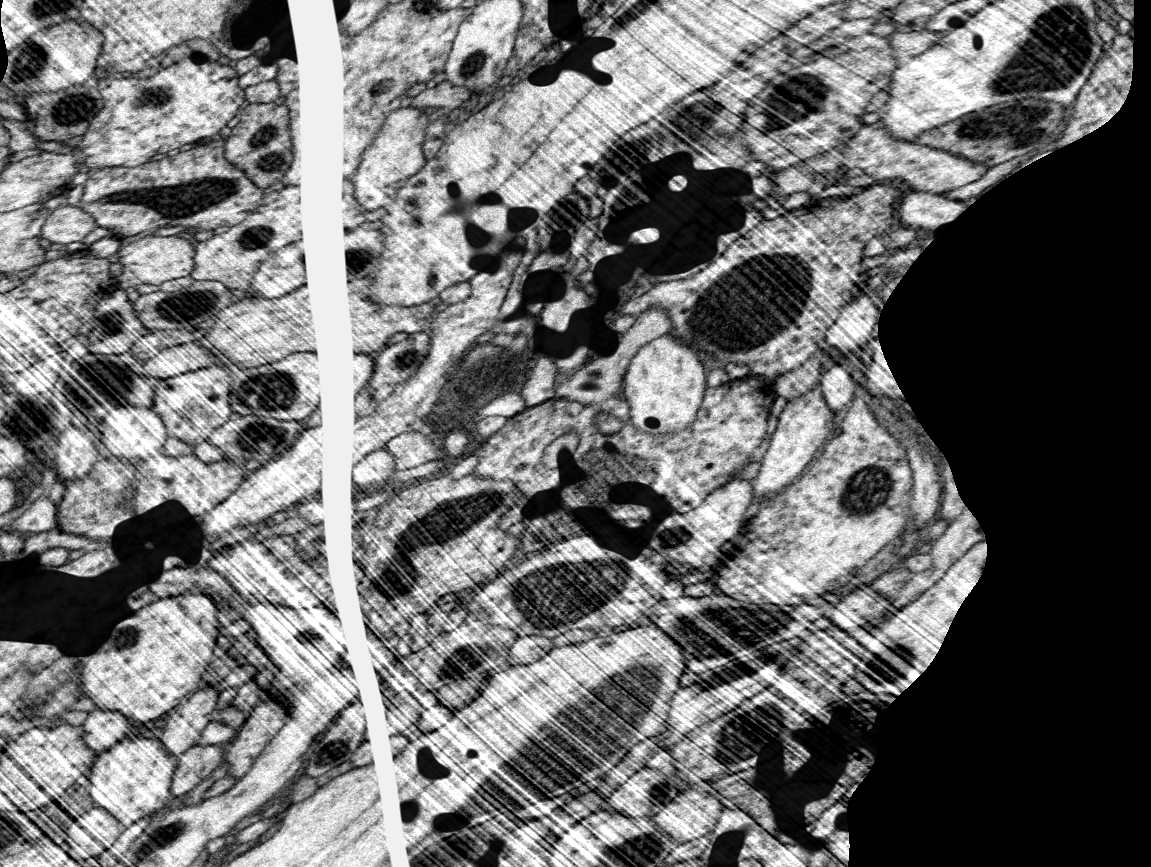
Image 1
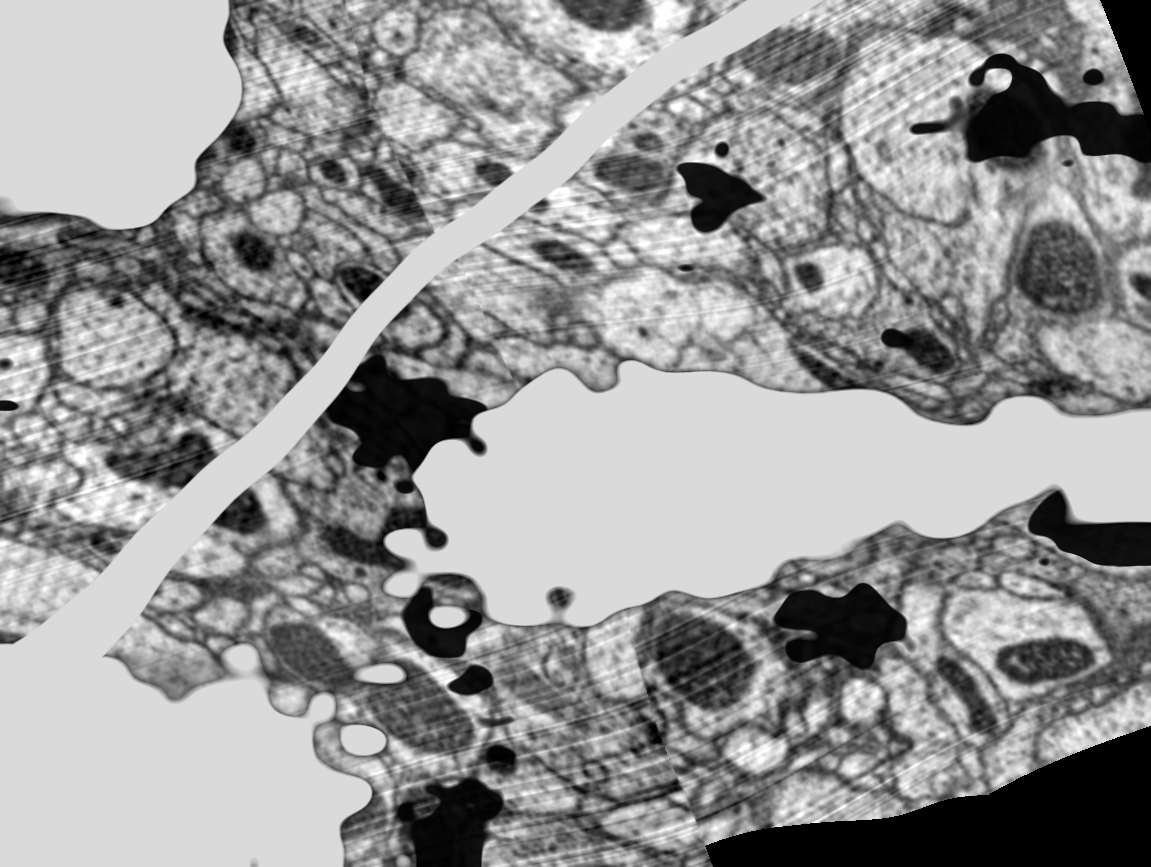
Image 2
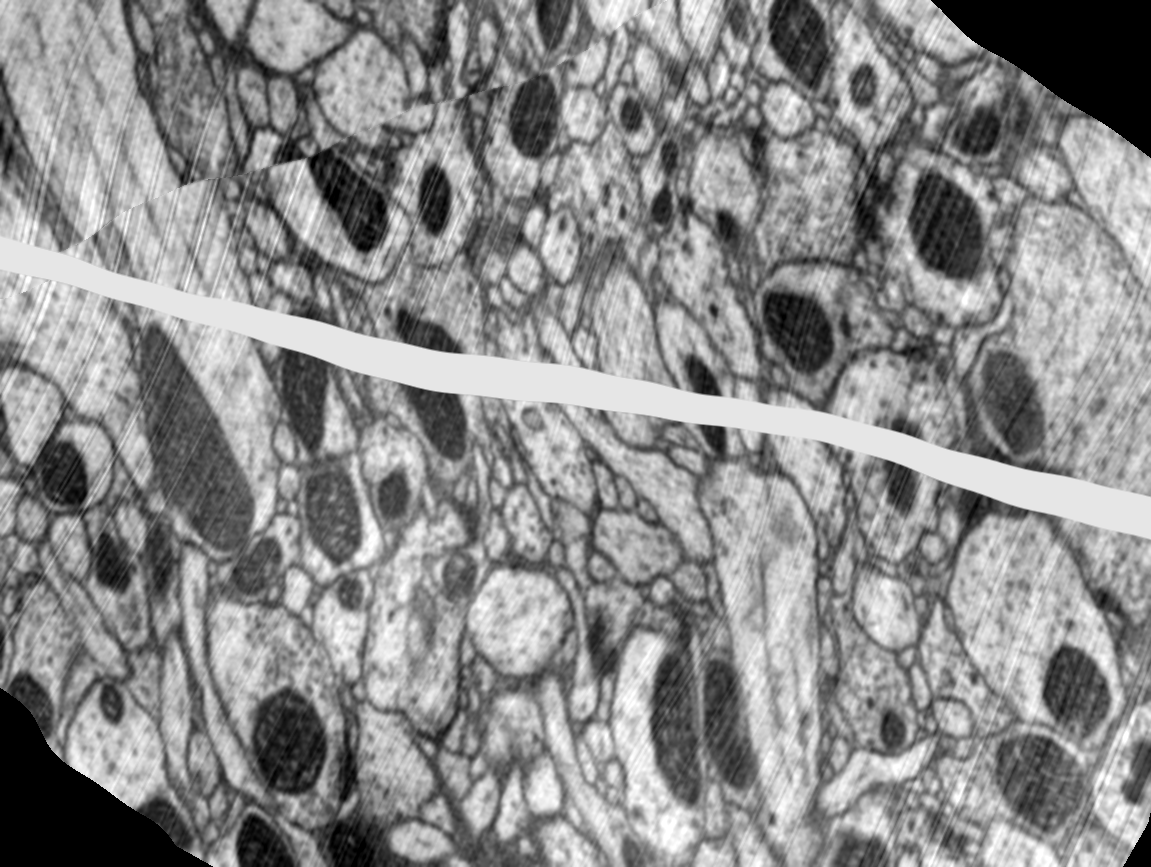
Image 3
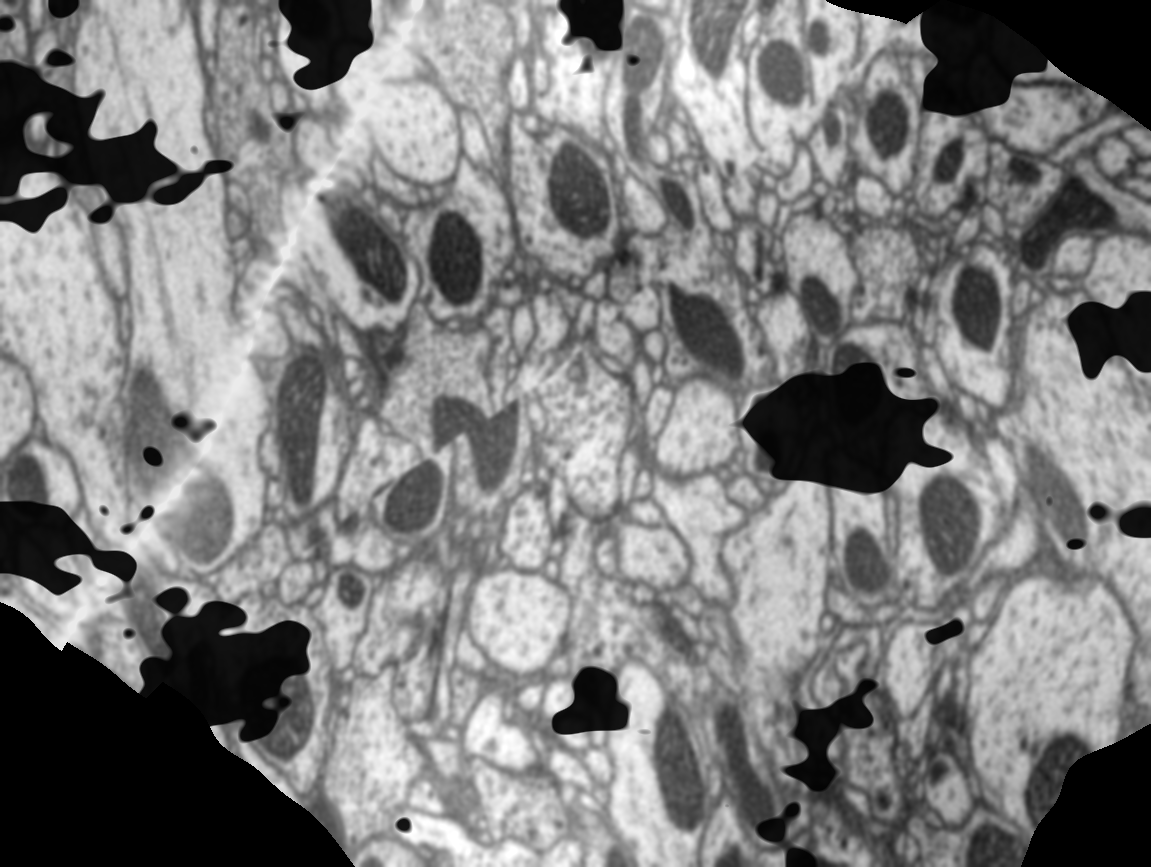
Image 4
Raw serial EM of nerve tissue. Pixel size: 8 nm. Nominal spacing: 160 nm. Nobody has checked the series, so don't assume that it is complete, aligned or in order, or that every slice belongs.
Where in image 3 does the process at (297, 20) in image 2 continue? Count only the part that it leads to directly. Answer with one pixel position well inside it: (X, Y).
(738, 35)

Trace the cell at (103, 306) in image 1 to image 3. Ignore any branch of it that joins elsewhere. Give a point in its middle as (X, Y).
(637, 125)

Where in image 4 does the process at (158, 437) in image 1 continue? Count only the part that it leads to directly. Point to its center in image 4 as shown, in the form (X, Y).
(642, 206)

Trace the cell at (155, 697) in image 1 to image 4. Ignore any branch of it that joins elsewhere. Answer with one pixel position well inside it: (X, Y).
(415, 128)

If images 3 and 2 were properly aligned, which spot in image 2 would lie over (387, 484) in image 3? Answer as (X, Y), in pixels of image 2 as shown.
(467, 660)

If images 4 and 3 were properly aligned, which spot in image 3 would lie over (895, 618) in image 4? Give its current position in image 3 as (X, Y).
(877, 586)

